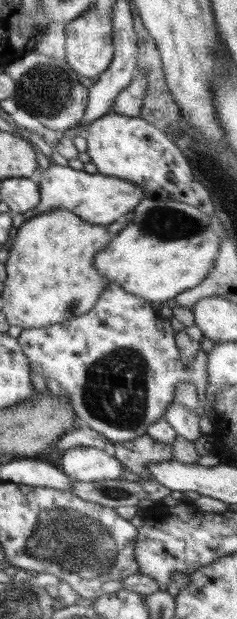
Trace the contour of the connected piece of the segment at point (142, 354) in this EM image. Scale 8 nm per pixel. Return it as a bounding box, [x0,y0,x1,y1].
[17,283,213,443]

